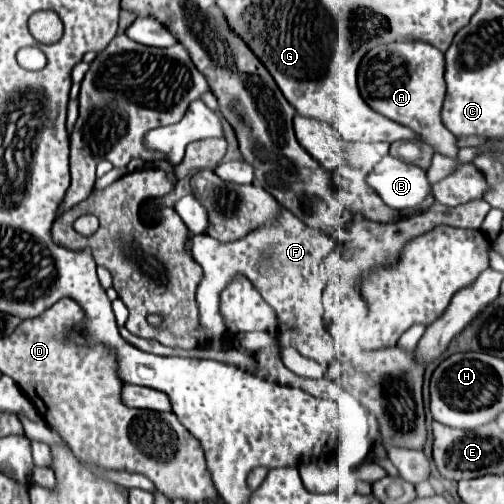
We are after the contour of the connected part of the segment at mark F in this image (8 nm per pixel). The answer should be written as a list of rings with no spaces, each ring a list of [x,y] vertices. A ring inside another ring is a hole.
[[[282,208],[282,216],[278,218],[278,224],[276,226],[270,226],[268,230],[266,228],[260,228],[260,230],[254,230],[252,234],[236,240],[236,242],[216,242],[212,236],[194,236],[192,238],[192,256],[194,260],[202,266],[204,270],[204,278],[198,286],[198,292],[196,292],[196,300],[198,300],[198,306],[200,306],[200,322],[204,324],[204,332],[208,338],[218,338],[224,332],[224,320],[222,320],[222,314],[220,314],[220,292],[234,280],[234,276],[238,274],[244,274],[252,286],[260,292],[260,296],[276,310],[278,314],[278,326],[275,331],[272,333],[274,336],[274,346],[268,348],[268,350],[260,350],[254,358],[260,366],[260,372],[254,372],[266,380],[274,380],[278,384],[288,384],[288,386],[296,386],[296,388],[302,388],[306,390],[308,394],[312,396],[318,396],[318,398],[338,398],[338,384],[328,380],[328,378],[322,378],[322,380],[306,380],[306,378],[300,378],[296,376],[294,372],[290,372],[282,360],[280,360],[280,348],[284,344],[289,344],[294,346],[297,351],[304,356],[304,358],[310,358],[322,366],[328,366],[334,362],[336,358],[336,346],[334,346],[334,338],[332,334],[328,332],[328,328],[324,326],[324,322],[320,320],[320,328],[304,328],[304,307],[298,307],[302,304],[302,294],[306,294],[306,288],[310,286],[310,280],[316,278],[316,270],[322,270],[322,260],[334,250],[336,246],[336,240],[328,234],[322,234],[322,230],[314,230],[312,226],[306,226],[302,220],[294,218],[294,214],[290,214],[288,210]]]

